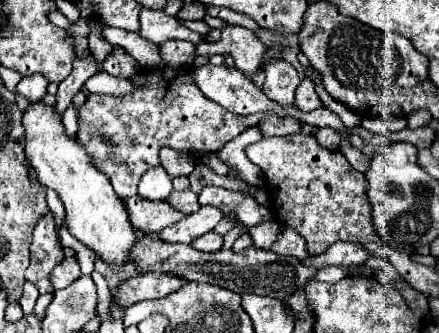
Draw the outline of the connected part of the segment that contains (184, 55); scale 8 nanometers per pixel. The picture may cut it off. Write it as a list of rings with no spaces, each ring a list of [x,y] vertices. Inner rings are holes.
[[[166,41],[160,46],[165,65],[175,69],[193,69],[195,45],[187,41]]]

